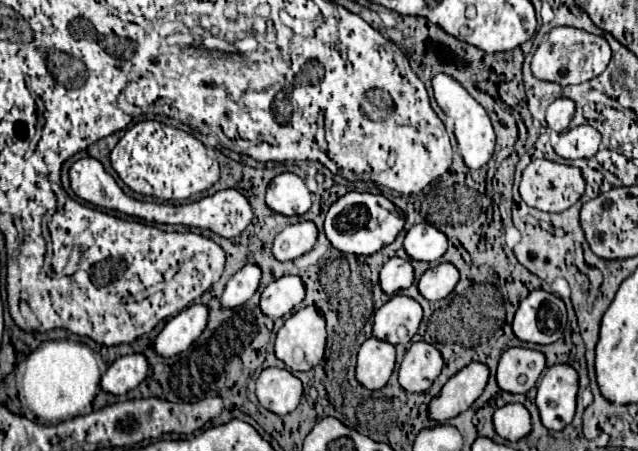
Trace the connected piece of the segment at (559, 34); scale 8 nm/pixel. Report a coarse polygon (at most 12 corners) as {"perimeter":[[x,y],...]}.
{"perimeter":[[561,26],[535,50],[531,72],[559,86],[599,76],[605,38]]}

